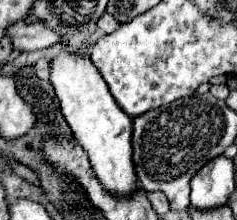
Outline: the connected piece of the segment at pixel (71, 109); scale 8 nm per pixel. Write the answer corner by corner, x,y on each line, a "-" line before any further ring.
58,54
52,60
50,82
56,90
62,114
70,124
74,138
88,154
94,176
110,196
132,196
138,190
138,178
132,162
132,118
112,100
108,86
88,56

